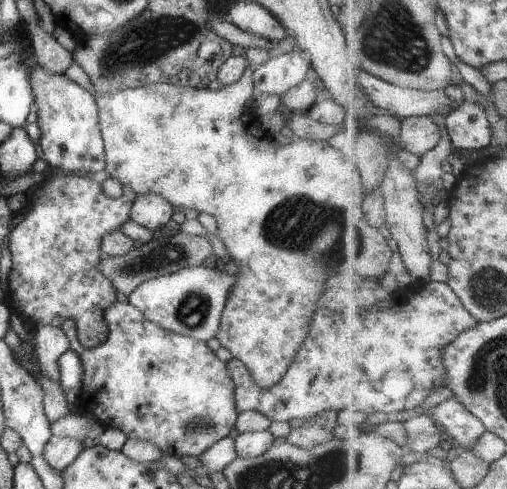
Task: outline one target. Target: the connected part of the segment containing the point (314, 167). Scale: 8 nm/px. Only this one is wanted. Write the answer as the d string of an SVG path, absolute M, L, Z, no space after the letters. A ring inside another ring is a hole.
M75 62L65 70L64 76L67 80L75 82L81 88L87 90L97 106L99 128L101 128L101 138L103 138L105 167L104 170L113 179L116 179L123 189L130 189L134 194L157 194L161 198L165 198L173 207L181 207L183 210L195 210L198 214L205 213L215 218L217 223L216 238L223 242L225 246L225 254L231 258L230 262L237 266L237 274L234 276L236 281L231 286L231 294L226 299L224 308L220 315L220 322L215 338L219 341L220 347L226 349L232 358L237 358L245 364L245 368L249 370L249 374L253 376L255 386L259 388L269 388L275 382L281 380L281 376L285 374L285 370L291 363L291 358L298 352L303 338L305 338L305 330L309 326L309 316L313 316L313 312L319 307L319 303L326 293L323 288L323 282L327 278L341 273L348 279L367 278L367 280L381 280L385 273L390 271L391 260L394 256L393 250L387 244L387 233L384 230L373 228L369 224L365 216L363 204L364 179L359 172L360 166L349 165L349 160L341 154L339 142L331 141L307 141L306 139L298 139L295 142L289 142L284 146L273 146L272 139L261 130L255 120L255 116L245 106L247 100L255 95L253 82L251 82L251 74L255 65L245 64L241 78L232 84L227 84L221 90L199 89L194 87L174 86L170 83L152 83L136 88L127 88L119 90L114 94L99 94L91 84L89 76L77 66ZM331 206L333 206L333 222L331 218L327 222L323 222L323 226L319 226L319 216L331 216Z

